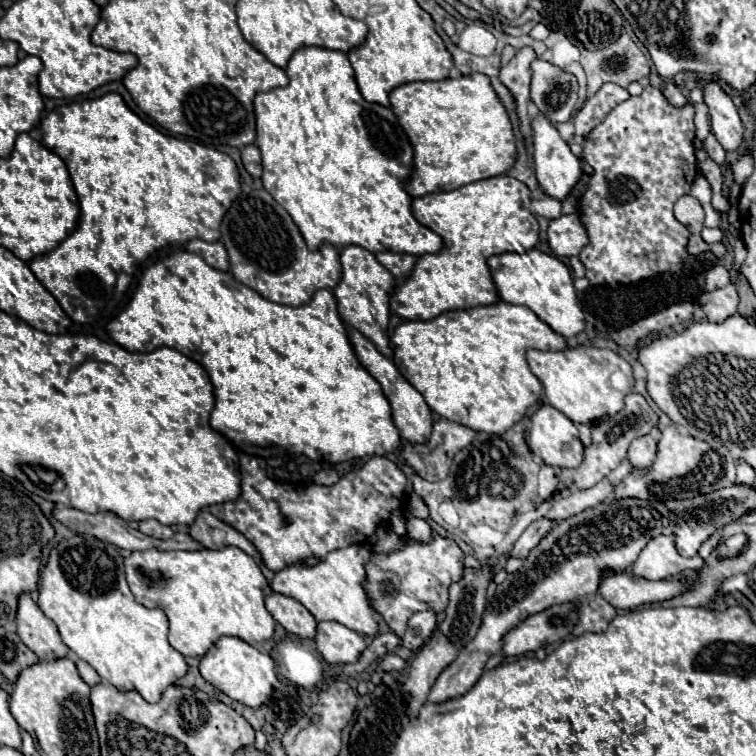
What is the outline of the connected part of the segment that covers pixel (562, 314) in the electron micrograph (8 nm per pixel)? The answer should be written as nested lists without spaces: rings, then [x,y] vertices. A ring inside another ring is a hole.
[[[530,250],[526,254],[502,254],[500,258],[492,256],[488,264],[504,302],[528,306],[538,318],[546,320],[548,326],[564,338],[572,338],[584,330],[584,312],[578,304],[572,272],[562,260],[540,250]]]

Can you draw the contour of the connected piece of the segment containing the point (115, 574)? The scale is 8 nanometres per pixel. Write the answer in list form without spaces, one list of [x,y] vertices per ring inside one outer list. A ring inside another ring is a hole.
[[[86,536],[60,540],[52,548],[48,564],[40,574],[38,592],[38,606],[50,620],[56,622],[62,642],[82,660],[86,660],[100,674],[100,678],[112,686],[124,692],[136,690],[146,702],[158,702],[168,686],[186,676],[186,658],[168,644],[168,620],[164,612],[158,608],[150,610],[134,600],[124,578],[124,560],[116,546]]]

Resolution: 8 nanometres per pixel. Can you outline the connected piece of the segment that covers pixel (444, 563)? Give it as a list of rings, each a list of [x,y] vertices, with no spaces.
[[[434,532],[432,544],[418,544],[410,538],[402,538],[404,548],[390,554],[374,554],[366,566],[366,592],[372,598],[376,610],[382,614],[386,624],[398,634],[404,636],[408,620],[414,612],[432,610],[440,614],[448,606],[448,588],[452,582],[458,582],[464,572],[464,552],[460,546],[442,538]]]

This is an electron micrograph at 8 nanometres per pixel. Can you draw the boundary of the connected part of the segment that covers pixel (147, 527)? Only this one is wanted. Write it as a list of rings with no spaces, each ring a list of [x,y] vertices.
[[[142,520],[138,530],[140,530],[142,534],[154,536],[154,538],[162,538],[162,540],[168,540],[168,538],[174,534],[174,530],[172,530],[172,528],[162,526],[158,520]]]

